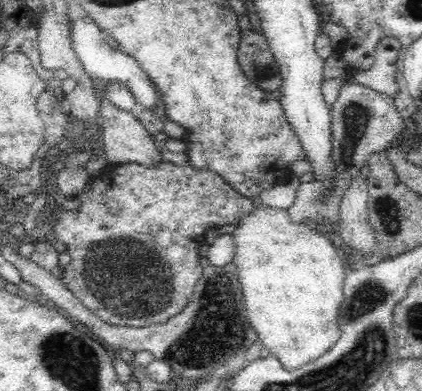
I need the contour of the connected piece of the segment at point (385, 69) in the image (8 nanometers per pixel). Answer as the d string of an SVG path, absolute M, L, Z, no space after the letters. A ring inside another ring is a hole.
M385 37L375 47L375 64L367 70L359 70L351 77L357 84L397 98L401 91L396 82L397 58L401 43L393 37Z

